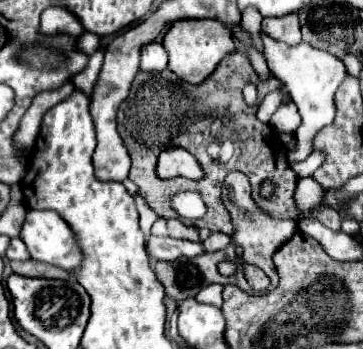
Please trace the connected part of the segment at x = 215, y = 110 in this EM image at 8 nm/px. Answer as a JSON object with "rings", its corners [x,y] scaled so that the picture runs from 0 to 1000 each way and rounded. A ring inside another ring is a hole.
{"rings":[[[658,146],[631,152],[625,163],[609,169],[598,198],[565,238],[526,244],[488,215],[471,215],[466,198],[455,203],[383,203],[355,278],[333,295],[328,324],[322,324],[322,370],[328,387],[355,427],[361,450],[361,490],[355,507],[377,530],[377,553],[399,570],[399,582],[427,605],[433,622],[466,628],[471,599],[466,599],[466,570],[488,547],[543,547],[554,553],[559,576],[570,582],[570,616],[543,633],[543,656],[576,656],[576,662],[603,662],[620,673],[642,668],[642,645],[631,633],[631,610],[614,593],[609,576],[609,524],[631,490],[664,490],[686,507],[697,530],[694,559],[702,576],[741,605],[741,616],[769,622],[769,628],[818,628],[818,605],[807,587],[807,547],[818,530],[813,496],[796,484],[791,461],[791,421],[780,415],[769,427],[763,393],[741,358],[725,358],[702,324],[708,307],[686,307],[669,284],[669,249],[702,226],[702,244],[713,261],[758,261],[774,232],[747,221],[741,232],[719,238],[708,226],[708,209],[697,203],[691,181],[680,186],[680,163],[664,158]],[[686,203],[686,221],[680,221]],[[587,393],[603,398],[636,398],[642,410],[642,444],[625,473],[592,467],[576,438],[570,415],[587,404]],[[460,421],[510,421],[565,484],[565,507],[554,519],[526,519],[510,507],[477,507],[477,513],[444,513],[427,490],[433,479],[433,450],[449,427]],[[741,519],[752,530],[752,559],[725,564],[719,559],[719,530]]]}

